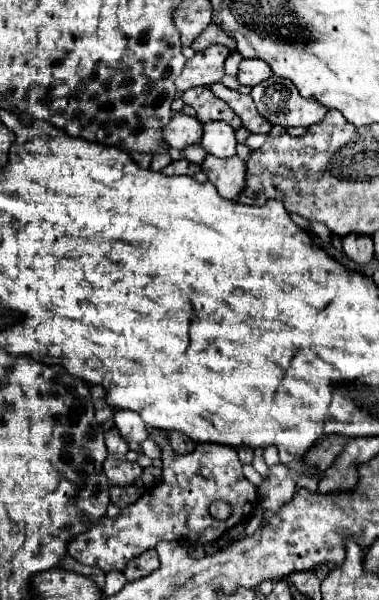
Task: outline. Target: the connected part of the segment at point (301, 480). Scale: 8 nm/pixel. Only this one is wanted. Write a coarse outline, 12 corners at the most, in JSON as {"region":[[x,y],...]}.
{"region":[[271,466],[257,488],[265,510],[279,510],[295,490],[315,492],[319,478]]}

